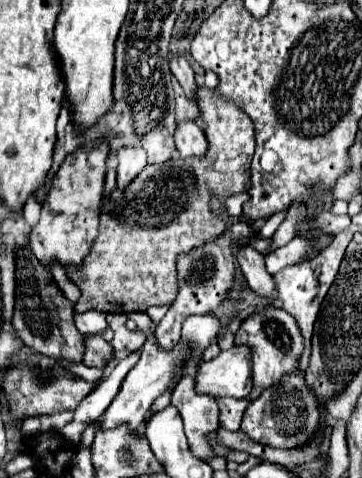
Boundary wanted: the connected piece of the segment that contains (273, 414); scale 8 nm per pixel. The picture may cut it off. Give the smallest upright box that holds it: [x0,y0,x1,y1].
[242,370,320,448]

